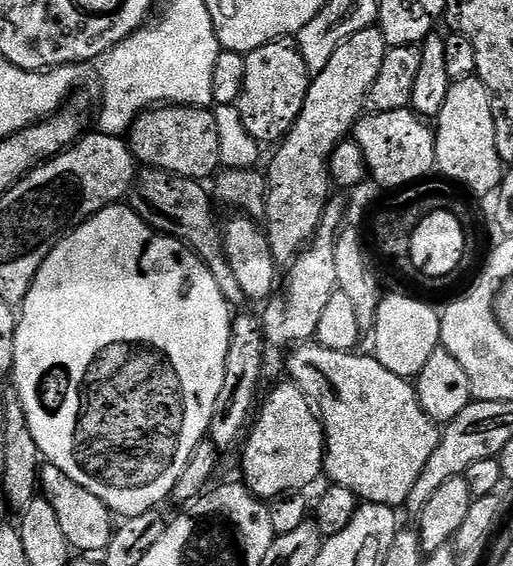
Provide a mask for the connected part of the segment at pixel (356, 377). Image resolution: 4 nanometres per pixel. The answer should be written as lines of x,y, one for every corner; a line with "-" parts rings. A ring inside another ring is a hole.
315,340
306,342
288,355
287,374
313,403
325,428
324,477
329,477
332,485
351,488
362,503
401,508
408,503
411,488
415,488
415,480
419,480
419,472
427,468
427,460
431,460
431,452
435,452
441,439
441,430
438,423
423,412
416,385
410,379
387,372
375,356
361,353
323,348

